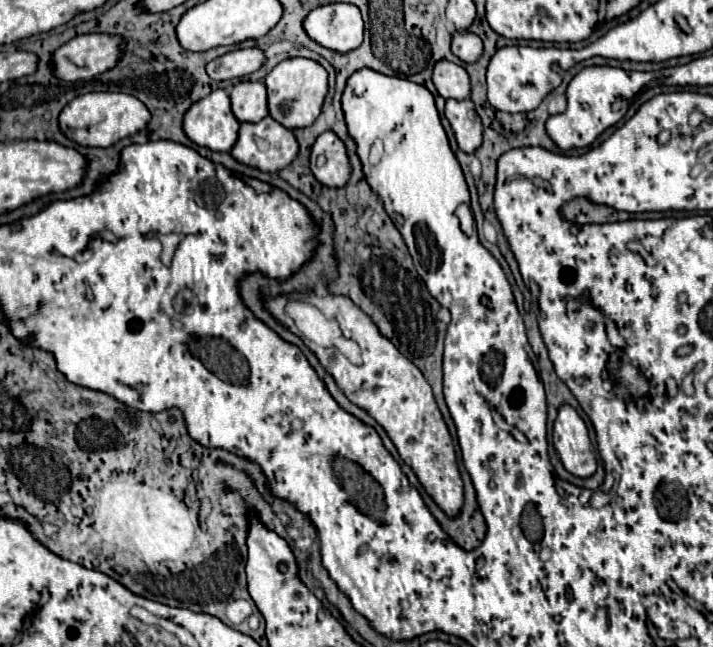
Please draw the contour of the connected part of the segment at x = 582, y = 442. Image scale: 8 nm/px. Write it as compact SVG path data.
M561 406L553 426L553 444L567 472L579 478L595 474L597 460L591 448L589 432L581 416L571 406Z

